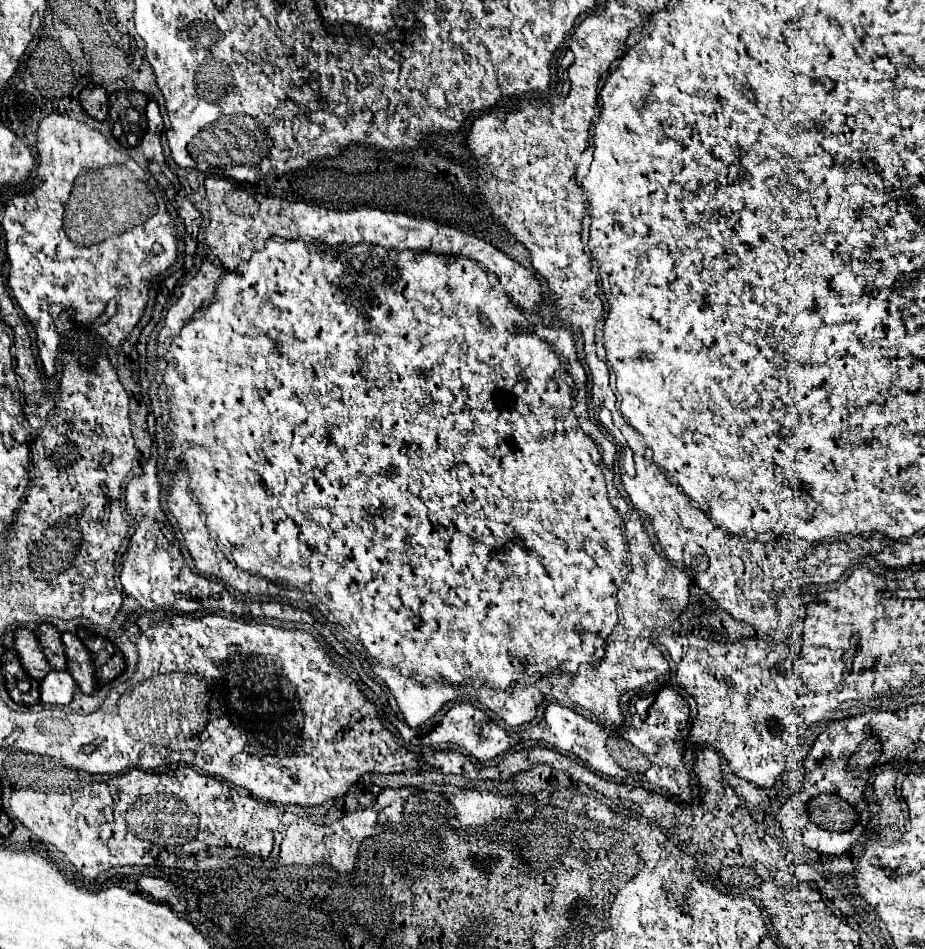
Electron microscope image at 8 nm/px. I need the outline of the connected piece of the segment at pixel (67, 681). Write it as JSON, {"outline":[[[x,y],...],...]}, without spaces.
{"outline":[[[51,671],[39,685],[41,703],[49,705],[69,705],[75,693],[75,681],[67,671]]]}

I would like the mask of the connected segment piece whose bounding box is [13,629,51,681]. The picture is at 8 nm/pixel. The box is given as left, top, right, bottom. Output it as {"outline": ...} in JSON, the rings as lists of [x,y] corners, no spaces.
{"outline":[[[15,629],[13,631],[13,649],[17,651],[19,655],[19,661],[23,665],[23,669],[37,681],[41,681],[49,671],[51,667],[47,667],[47,661],[45,657],[41,655],[41,647],[39,647],[39,641],[35,637],[35,633],[31,633],[29,629]]]}

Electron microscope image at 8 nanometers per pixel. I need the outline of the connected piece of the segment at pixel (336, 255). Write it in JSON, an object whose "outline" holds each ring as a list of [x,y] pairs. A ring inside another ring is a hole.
{"outline":[[[207,177],[207,179],[205,179],[205,191],[207,191],[207,197],[209,197],[209,225],[207,225],[207,229],[205,229],[205,261],[203,261],[203,263],[202,263],[202,265],[201,265],[201,268],[200,268],[200,269],[199,269],[199,273],[197,273],[197,275],[195,275],[195,277],[194,277],[194,278],[193,278],[193,279],[192,279],[192,280],[191,280],[191,281],[190,281],[190,282],[189,282],[189,283],[187,283],[187,284],[185,284],[185,285],[183,285],[183,286],[182,286],[182,293],[181,293],[181,297],[179,297],[179,315],[181,315],[181,319],[183,319],[183,321],[187,321],[187,319],[189,319],[189,317],[191,317],[191,315],[195,315],[195,317],[199,317],[199,315],[203,315],[203,317],[199,317],[199,319],[191,319],[191,321],[189,321],[189,323],[187,323],[187,325],[185,325],[185,327],[183,327],[183,329],[181,329],[181,331],[179,331],[179,333],[177,333],[177,335],[175,335],[175,337],[173,337],[173,341],[171,341],[171,347],[169,347],[169,353],[171,353],[171,355],[173,355],[173,363],[171,363],[171,361],[169,361],[169,363],[167,363],[167,369],[165,369],[165,373],[163,373],[163,381],[165,381],[165,385],[167,385],[167,397],[169,397],[169,401],[167,401],[167,405],[169,405],[169,431],[171,431],[171,433],[173,433],[173,435],[175,435],[175,439],[177,439],[177,443],[179,443],[179,447],[181,447],[181,455],[179,455],[179,463],[181,463],[181,465],[183,465],[183,467],[185,467],[185,469],[187,469],[187,473],[189,473],[189,491],[191,491],[191,493],[193,493],[193,495],[195,495],[195,499],[197,499],[197,503],[199,503],[199,505],[201,505],[201,513],[203,513],[203,515],[205,515],[205,523],[207,523],[207,527],[205,527],[205,525],[203,525],[203,515],[199,515],[199,505],[197,505],[197,503],[195,503],[195,499],[191,499],[191,495],[189,495],[189,491],[183,491],[183,495],[169,495],[169,497],[167,497],[167,509],[169,509],[169,511],[171,511],[171,513],[173,513],[173,515],[175,515],[175,519],[177,519],[177,523],[179,523],[179,527],[181,527],[181,533],[183,533],[183,539],[185,539],[185,543],[187,543],[187,545],[189,545],[189,547],[191,547],[191,555],[193,555],[193,557],[195,557],[195,563],[197,563],[197,565],[199,565],[199,573],[201,573],[201,575],[205,575],[205,579],[215,579],[215,581],[222,581],[222,584],[221,584],[221,587],[222,587],[222,588],[225,588],[225,589],[226,589],[226,586],[229,586],[229,587],[232,587],[232,588],[233,588],[233,589],[237,589],[237,591],[239,591],[239,593],[249,593],[249,595],[263,595],[263,597],[273,597],[273,599],[279,599],[279,601],[285,601],[285,603],[289,603],[289,605],[293,605],[293,607],[289,607],[289,605],[281,605],[281,603],[253,603],[253,605],[251,605],[251,615],[253,615],[253,617],[269,617],[269,619],[279,619],[279,621],[295,621],[295,623],[315,623],[315,621],[313,621],[313,617],[311,617],[311,615],[309,615],[309,613],[305,613],[305,611],[299,611],[299,609],[295,609],[295,607],[307,607],[307,605],[309,605],[309,609],[311,609],[311,607],[313,607],[313,606],[315,606],[315,607],[316,607],[316,608],[317,608],[317,609],[318,609],[318,610],[319,610],[319,611],[320,611],[320,612],[321,612],[321,614],[322,614],[322,615],[323,615],[323,616],[324,616],[324,617],[325,617],[325,619],[326,619],[326,620],[327,620],[327,621],[328,621],[328,622],[329,622],[329,623],[331,623],[331,624],[334,624],[334,625],[335,625],[335,626],[336,626],[336,629],[335,629],[335,637],[337,637],[337,641],[339,641],[339,643],[341,643],[341,645],[343,645],[343,647],[345,647],[345,649],[347,649],[347,651],[349,651],[349,653],[351,653],[351,655],[353,655],[353,657],[357,657],[357,659],[359,659],[359,661],[361,661],[361,663],[363,663],[363,661],[365,661],[365,663],[367,663],[367,665],[369,665],[369,669],[371,669],[371,673],[373,673],[373,677],[377,677],[377,679],[381,679],[381,681],[383,681],[383,683],[385,683],[385,685],[387,685],[387,689],[389,689],[389,693],[391,693],[391,695],[393,695],[393,697],[395,697],[395,701],[397,701],[397,707],[399,707],[399,711],[401,711],[401,713],[403,713],[403,717],[405,717],[405,723],[407,723],[407,725],[409,725],[409,727],[419,727],[419,725],[421,725],[421,723],[425,723],[425,721],[427,721],[427,719],[431,719],[431,717],[433,717],[433,715],[435,715],[435,713],[437,713],[437,711],[439,711],[439,709],[441,709],[441,707],[443,707],[443,705],[445,705],[445,703],[479,703],[479,705],[485,705],[485,707],[487,707],[487,709],[491,709],[491,711],[493,711],[493,713],[495,713],[495,715],[497,715],[497,717],[499,717],[499,719],[501,719],[501,721],[505,721],[505,723],[507,723],[507,725],[509,725],[509,727],[519,727],[519,725],[523,725],[523,723],[529,723],[529,721],[533,721],[533,717],[535,717],[535,715],[537,715],[537,707],[539,707],[539,705],[541,705],[541,703],[543,703],[543,701],[547,701],[547,699],[549,699],[549,701],[551,701],[551,703],[559,703],[559,705],[565,705],[565,707],[569,707],[569,708],[571,708],[571,709],[573,709],[573,710],[574,710],[574,711],[575,711],[575,712],[577,712],[577,713],[579,713],[579,714],[580,714],[580,715],[582,715],[582,716],[584,716],[584,717],[586,717],[586,718],[587,718],[587,719],[590,719],[590,720],[592,720],[592,721],[593,721],[593,722],[594,722],[594,723],[597,723],[597,724],[600,724],[600,725],[603,725],[603,727],[607,727],[607,731],[609,731],[609,729],[613,729],[613,731],[615,731],[615,733],[616,733],[616,730],[617,730],[617,729],[618,729],[618,727],[620,727],[620,726],[621,726],[621,725],[623,725],[623,723],[624,723],[624,715],[623,715],[623,713],[621,713],[621,709],[619,709],[619,697],[621,697],[621,695],[623,695],[623,693],[627,693],[627,691],[631,691],[631,689],[639,689],[639,687],[645,687],[645,685],[647,685],[647,683],[649,683],[649,681],[653,681],[653,679],[657,679],[657,677],[659,677],[659,675],[663,675],[663,673],[667,673],[667,671],[669,671],[669,663],[667,663],[667,661],[665,661],[665,657],[663,657],[663,653],[661,653],[661,651],[659,651],[659,649],[657,649],[657,645],[653,645],[653,633],[655,633],[655,631],[657,631],[657,629],[659,629],[659,627],[671,627],[671,625],[673,625],[673,623],[675,623],[675,621],[677,621],[677,619],[679,619],[679,615],[681,615],[681,613],[685,613],[685,609],[687,609],[687,606],[688,606],[688,599],[689,599],[689,577],[687,577],[687,574],[686,574],[686,572],[685,572],[685,571],[686,571],[686,570],[682,570],[682,564],[683,564],[683,565],[684,565],[684,566],[685,566],[685,568],[689,568],[689,569],[693,569],[693,571],[694,571],[694,576],[695,576],[695,575],[697,575],[697,573],[705,573],[705,571],[707,571],[707,567],[709,567],[709,557],[707,557],[707,555],[705,555],[705,549],[703,549],[703,547],[701,547],[701,545],[697,545],[697,543],[695,543],[695,541],[691,541],[691,543],[687,543],[687,545],[685,545],[685,549],[683,549],[683,561],[679,561],[679,563],[673,563],[673,561],[667,561],[667,555],[665,555],[665,553],[663,553],[663,547],[661,547],[661,545],[659,545],[659,541],[657,541],[657,535],[655,535],[655,529],[653,529],[653,525],[651,525],[651,519],[649,519],[649,515],[645,515],[645,513],[643,513],[643,511],[641,511],[641,510],[640,510],[640,509],[635,509],[635,507],[633,507],[633,504],[632,504],[632,503],[631,503],[631,500],[630,500],[630,497],[629,497],[629,495],[628,495],[628,494],[627,494],[627,492],[626,492],[626,491],[625,491],[625,489],[624,489],[624,488],[623,488],[623,485],[622,485],[622,483],[621,483],[621,481],[620,481],[620,480],[619,480],[619,479],[620,479],[620,477],[616,477],[616,478],[615,478],[615,480],[614,480],[614,476],[615,476],[615,472],[614,472],[614,471],[612,471],[612,470],[613,470],[613,469],[612,469],[612,466],[613,466],[613,465],[609,465],[609,467],[611,467],[611,469],[609,469],[609,471],[601,471],[601,456],[602,456],[602,462],[603,462],[603,464],[604,464],[604,465],[605,465],[605,461],[603,461],[603,455],[611,455],[611,447],[615,447],[615,445],[613,445],[613,443],[611,443],[611,441],[607,441],[607,439],[605,439],[605,437],[601,437],[601,431],[599,431],[599,427],[595,427],[595,425],[593,425],[593,423],[591,423],[591,421],[587,421],[587,419],[585,419],[585,421],[581,421],[581,427],[583,427],[583,429],[585,429],[585,433],[587,433],[587,435],[589,435],[589,437],[591,437],[591,439],[593,439],[593,441],[595,441],[595,443],[597,443],[597,445],[598,445],[598,446],[599,446],[599,451],[601,451],[601,455],[597,455],[597,445],[596,445],[596,444],[595,444],[595,443],[593,443],[593,441],[591,441],[591,439],[589,439],[589,437],[587,437],[587,435],[585,435],[585,433],[583,433],[583,429],[581,429],[581,427],[579,427],[579,421],[577,421],[577,417],[575,417],[575,413],[573,413],[573,409],[571,409],[571,405],[573,405],[573,401],[571,401],[571,393],[573,393],[573,391],[571,391],[571,387],[569,387],[569,385],[567,385],[567,383],[565,383],[565,381],[563,381],[563,379],[561,379],[561,371],[559,371],[559,369],[561,369],[561,365],[559,365],[559,355],[561,355],[561,357],[560,357],[560,361],[561,361],[561,363],[562,363],[562,364],[563,364],[563,365],[564,365],[564,369],[565,369],[565,371],[566,371],[566,373],[568,373],[568,374],[569,374],[569,375],[571,375],[571,379],[573,379],[573,383],[575,383],[575,387],[577,387],[577,389],[575,389],[575,397],[577,397],[577,399],[575,399],[575,403],[587,403],[587,401],[585,401],[585,397],[587,397],[587,375],[585,375],[585,371],[583,371],[583,367],[581,367],[581,363],[579,363],[579,359],[577,359],[577,353],[575,353],[575,341],[573,341],[573,335],[571,335],[571,333],[569,333],[569,331],[567,331],[567,329],[563,329],[563,327],[561,327],[561,329],[545,329],[545,326],[544,326],[544,325],[543,325],[543,323],[542,323],[542,318],[541,318],[541,316],[540,316],[540,315],[539,315],[539,313],[538,313],[538,312],[537,312],[537,309],[536,309],[536,308],[537,308],[537,305],[539,305],[539,301],[541,301],[541,285],[539,285],[539,281],[537,281],[537,279],[535,279],[535,277],[533,277],[533,273],[531,273],[531,271],[527,271],[527,269],[525,269],[525,267],[521,267],[521,265],[519,265],[519,263],[517,263],[517,261],[513,261],[513,259],[511,259],[511,257],[507,257],[507,259],[503,259],[503,253],[501,253],[501,255],[495,255],[495,251],[491,251],[491,244],[490,244],[490,243],[487,243],[487,242],[486,242],[486,241],[484,241],[484,240],[483,240],[483,239],[480,239],[480,238],[477,238],[477,237],[475,237],[475,236],[473,236],[473,235],[467,235],[467,233],[463,233],[463,231],[459,231],[459,229],[455,229],[455,227],[447,227],[447,225],[439,225],[439,223],[435,223],[435,221],[429,221],[429,219],[417,219],[417,217],[409,217],[409,215],[405,215],[405,213],[391,213],[391,211],[381,211],[381,209],[371,209],[371,207],[359,207],[359,209],[352,209],[352,210],[348,210],[348,211],[341,211],[341,210],[338,210],[338,211],[336,211],[336,210],[331,210],[331,209],[325,209],[325,207],[319,207],[319,205],[309,205],[309,203],[303,203],[303,201],[295,201],[295,203],[291,203],[291,201],[283,201],[283,199],[279,199],[279,197],[263,197],[263,195],[261,195],[261,193],[251,193],[251,191],[247,191],[247,189],[243,189],[243,185],[239,185],[239,183],[235,183],[235,181],[229,181],[229,179],[215,179],[215,177]],[[467,243],[471,243],[471,247],[473,247],[473,245],[475,245],[475,247],[477,247],[477,255],[479,255],[479,259],[483,259],[483,263],[487,263],[487,267],[491,267],[491,271],[499,271],[499,277],[501,277],[501,275],[503,275],[503,279],[507,279],[507,287],[511,287],[511,291],[505,291],[505,289],[501,289],[501,285],[499,285],[499,279],[497,279],[497,277],[495,277],[495,275],[491,275],[491,273],[489,273],[489,271],[487,271],[487,269],[484,269],[484,270],[485,270],[485,271],[486,271],[486,272],[487,272],[487,273],[485,273],[485,271],[483,271],[483,267],[481,267],[481,265],[477,265],[477,264],[479,264],[479,263],[471,263],[471,259],[463,259],[463,257],[459,257],[459,263],[463,263],[463,267],[449,267],[449,259],[451,259],[451,255],[453,255],[453,249],[455,249],[455,245],[457,245],[457,247],[461,247],[461,249],[463,249],[463,247],[467,247]],[[509,298],[510,298],[510,299],[511,299],[511,301],[512,301],[512,302],[513,302],[513,303],[514,303],[514,304],[515,304],[515,305],[519,305],[519,307],[521,307],[521,309],[522,309],[522,311],[523,311],[523,313],[524,313],[524,315],[525,315],[525,317],[528,317],[528,318],[531,318],[531,317],[533,317],[533,322],[534,322],[534,323],[537,323],[537,325],[535,325],[535,327],[536,327],[536,326],[541,326],[541,328],[542,328],[542,329],[541,329],[541,337],[543,337],[543,339],[547,339],[547,343],[549,343],[549,345],[547,345],[547,343],[545,343],[545,341],[543,341],[543,339],[539,339],[539,337],[537,337],[537,335],[535,335],[535,331],[533,331],[533,327],[531,327],[531,325],[529,325],[529,323],[527,323],[527,319],[525,319],[525,317],[523,317],[523,313],[521,313],[521,311],[517,311],[517,309],[515,309],[515,305],[513,305],[513,303],[511,303],[511,301],[509,301]],[[617,503],[627,503],[627,507],[625,507],[625,511],[617,511]]]}

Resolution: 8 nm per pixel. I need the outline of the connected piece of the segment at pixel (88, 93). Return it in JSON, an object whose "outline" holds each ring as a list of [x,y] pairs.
{"outline":[[[95,85],[95,89],[83,89],[81,91],[81,107],[97,121],[103,121],[107,117],[107,93],[103,91],[103,87]]]}

